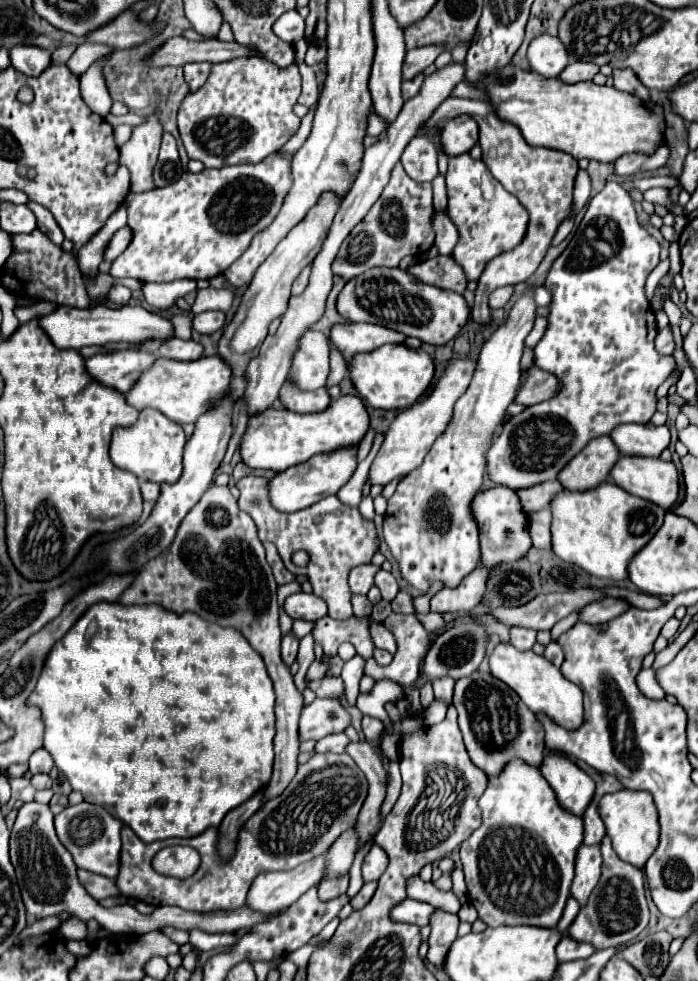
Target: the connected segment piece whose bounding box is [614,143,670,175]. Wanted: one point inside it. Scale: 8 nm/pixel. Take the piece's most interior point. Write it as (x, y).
(629, 164)

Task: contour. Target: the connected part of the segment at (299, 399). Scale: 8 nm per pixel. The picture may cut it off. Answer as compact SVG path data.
M288 381L284 383L280 391L280 401L286 405L286 409L294 413L322 413L330 405L330 395L326 389L316 389L316 391L298 391L292 387Z

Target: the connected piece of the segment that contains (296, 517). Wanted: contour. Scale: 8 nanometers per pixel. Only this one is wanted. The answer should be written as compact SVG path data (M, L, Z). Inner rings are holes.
M254 475L244 477L236 483L236 487L240 489L238 507L254 519L258 527L258 537L278 547L278 553L284 559L288 571L292 571L294 575L308 575L316 595L328 603L328 615L332 619L354 617L350 605L348 571L356 565L370 563L370 559L374 557L378 549L374 523L364 521L356 507L346 507L336 497L326 497L296 513L280 513L270 505L264 485L266 479ZM298 549L304 549L310 555L310 563L306 567L298 567L292 563L292 553Z

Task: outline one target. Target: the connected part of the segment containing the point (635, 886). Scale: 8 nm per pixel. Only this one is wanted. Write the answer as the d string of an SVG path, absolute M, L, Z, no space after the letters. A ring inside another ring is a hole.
M604 837L600 849L604 857L602 877L598 885L594 887L588 899L588 905L582 907L576 919L572 921L568 933L576 941L586 941L586 943L592 943L592 947L596 949L602 949L602 947L606 949L612 945L634 941L648 925L650 911L648 911L646 895L644 895L644 879L642 879L640 869L632 867L630 863L620 861L616 851L612 851L612 843L608 837Z

